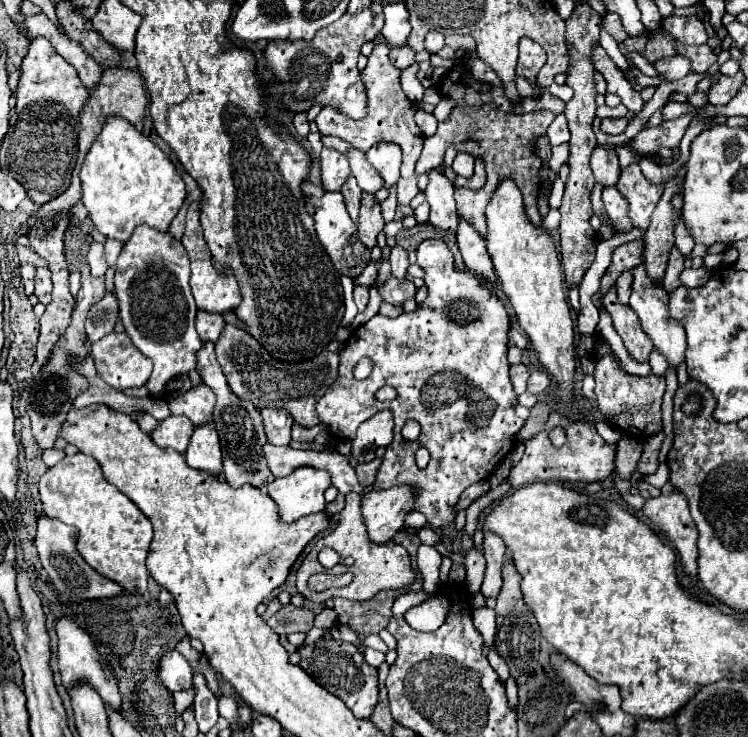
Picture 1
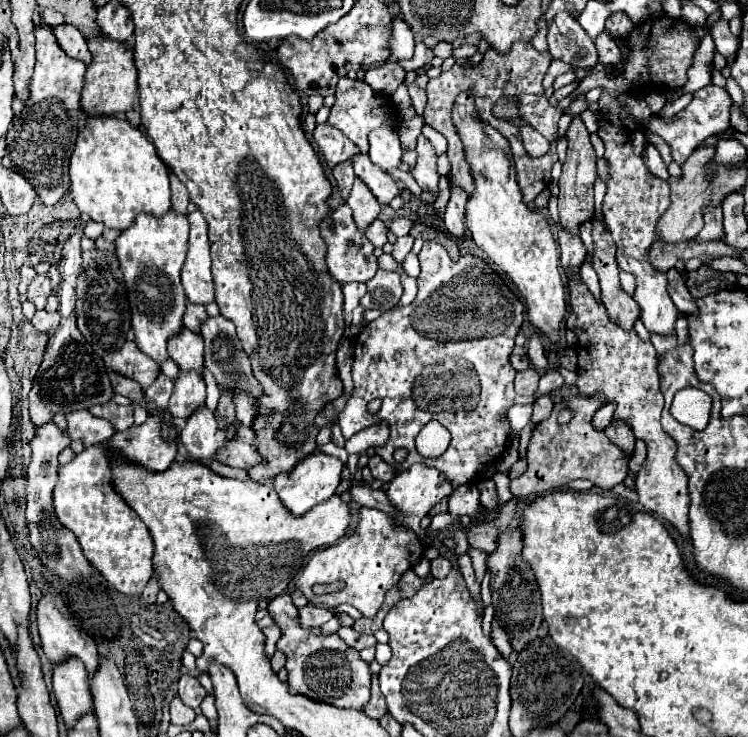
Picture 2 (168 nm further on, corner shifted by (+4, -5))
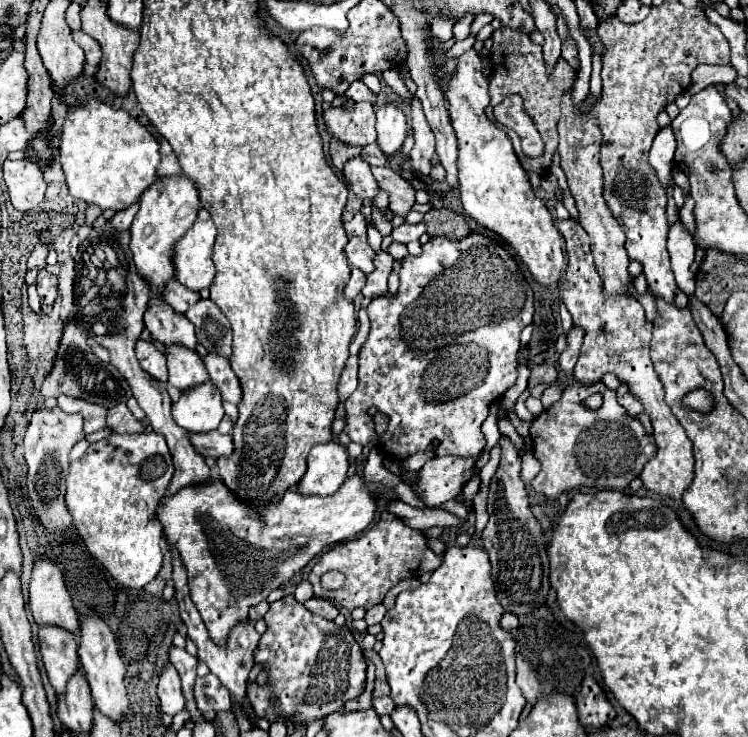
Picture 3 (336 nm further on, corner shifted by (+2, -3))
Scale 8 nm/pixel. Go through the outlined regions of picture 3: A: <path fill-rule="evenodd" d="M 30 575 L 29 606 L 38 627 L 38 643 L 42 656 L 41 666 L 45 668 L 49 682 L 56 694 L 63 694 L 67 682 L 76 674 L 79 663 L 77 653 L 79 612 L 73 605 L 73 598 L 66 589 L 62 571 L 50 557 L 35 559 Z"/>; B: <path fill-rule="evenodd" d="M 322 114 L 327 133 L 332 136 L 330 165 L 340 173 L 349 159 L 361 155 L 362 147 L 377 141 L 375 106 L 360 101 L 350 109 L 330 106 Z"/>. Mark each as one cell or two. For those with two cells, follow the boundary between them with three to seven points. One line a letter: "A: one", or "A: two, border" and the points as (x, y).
A: two, border (39, 625), (61, 626), (76, 634)
B: two, border (332, 138), (335, 137), (349, 145), (361, 147)

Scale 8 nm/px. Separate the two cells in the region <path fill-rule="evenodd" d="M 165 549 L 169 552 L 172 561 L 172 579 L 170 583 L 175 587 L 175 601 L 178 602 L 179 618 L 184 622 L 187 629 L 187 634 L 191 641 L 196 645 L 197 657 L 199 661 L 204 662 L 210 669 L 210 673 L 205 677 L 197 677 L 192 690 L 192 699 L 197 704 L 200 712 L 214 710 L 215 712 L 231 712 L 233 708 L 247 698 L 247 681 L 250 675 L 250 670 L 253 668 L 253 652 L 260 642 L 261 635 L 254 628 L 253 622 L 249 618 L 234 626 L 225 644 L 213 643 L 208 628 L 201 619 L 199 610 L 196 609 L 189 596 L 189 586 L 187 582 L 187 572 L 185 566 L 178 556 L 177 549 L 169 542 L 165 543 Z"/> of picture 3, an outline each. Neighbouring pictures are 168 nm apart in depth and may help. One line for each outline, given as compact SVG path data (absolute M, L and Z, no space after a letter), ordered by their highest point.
M169 542L165 543L165 549L169 552L172 559L173 573L170 583L176 589L175 601L178 602L179 618L184 622L186 628L188 628L187 637L196 645L199 661L204 662L210 669L210 673L213 673L220 680L221 685L224 685L228 689L233 706L235 707L239 702L243 702L247 698L248 676L250 675L250 670L253 668L252 666L255 665L253 652L260 642L261 635L254 628L253 622L250 622L249 618L247 618L231 629L223 646L213 643L208 628L204 620L201 619L199 610L196 609L192 600L190 600L187 572L185 572L185 566L180 556L178 556L177 549L173 548L173 545Z
M213 673L196 678L192 699L200 712L231 712L234 708L228 689Z

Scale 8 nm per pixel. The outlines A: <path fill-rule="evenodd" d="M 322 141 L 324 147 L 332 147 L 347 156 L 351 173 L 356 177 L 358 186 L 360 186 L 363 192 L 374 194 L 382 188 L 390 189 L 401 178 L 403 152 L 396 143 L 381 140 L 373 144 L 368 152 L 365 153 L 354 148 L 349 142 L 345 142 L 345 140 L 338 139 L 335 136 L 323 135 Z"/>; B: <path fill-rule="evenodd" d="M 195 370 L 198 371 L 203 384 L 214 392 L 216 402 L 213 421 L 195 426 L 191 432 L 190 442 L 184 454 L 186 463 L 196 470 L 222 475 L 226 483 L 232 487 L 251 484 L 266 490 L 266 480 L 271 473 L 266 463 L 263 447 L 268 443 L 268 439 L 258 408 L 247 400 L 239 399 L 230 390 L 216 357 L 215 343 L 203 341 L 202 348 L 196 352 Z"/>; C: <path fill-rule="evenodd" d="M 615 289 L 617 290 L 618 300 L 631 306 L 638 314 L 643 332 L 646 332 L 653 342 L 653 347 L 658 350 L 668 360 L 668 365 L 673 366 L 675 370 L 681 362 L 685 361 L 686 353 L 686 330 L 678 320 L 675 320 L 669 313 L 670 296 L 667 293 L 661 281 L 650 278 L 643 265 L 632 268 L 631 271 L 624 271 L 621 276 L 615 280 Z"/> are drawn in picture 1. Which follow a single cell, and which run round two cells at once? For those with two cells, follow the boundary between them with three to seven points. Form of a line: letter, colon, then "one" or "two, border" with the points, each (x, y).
A: two, border (365, 153), (373, 168), (382, 178), (385, 187)
B: two, border (213, 421), (221, 449), (222, 474)
C: two, border (631, 271), (632, 282), (628, 299), (629, 304)

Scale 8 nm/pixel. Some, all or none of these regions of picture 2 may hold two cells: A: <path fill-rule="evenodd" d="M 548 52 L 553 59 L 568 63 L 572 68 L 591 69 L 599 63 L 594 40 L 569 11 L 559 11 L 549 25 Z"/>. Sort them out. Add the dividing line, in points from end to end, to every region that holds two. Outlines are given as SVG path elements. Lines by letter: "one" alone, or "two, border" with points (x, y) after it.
A: one

